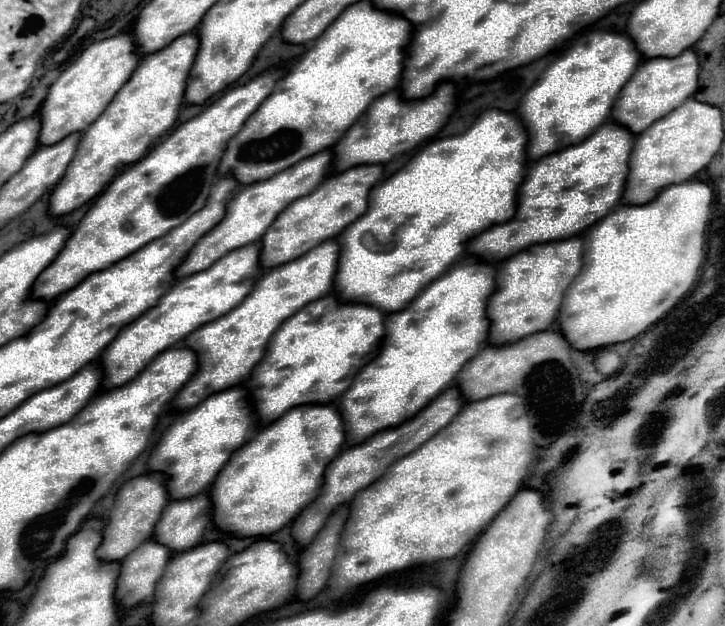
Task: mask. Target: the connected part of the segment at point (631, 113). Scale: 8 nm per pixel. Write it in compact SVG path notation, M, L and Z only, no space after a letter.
M692 48L684 50L674 58L644 60L630 78L630 82L622 88L612 108L612 118L618 124L630 128L634 134L640 134L652 122L664 118L666 114L670 114L670 110L676 110L684 100L688 100L698 90L698 70L698 54Z

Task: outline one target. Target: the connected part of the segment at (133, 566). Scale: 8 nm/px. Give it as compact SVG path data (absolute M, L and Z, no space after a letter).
M154 536L144 540L134 552L122 560L122 572L118 578L116 600L126 610L148 602L156 590L158 580L164 574L164 568L172 552L160 544Z

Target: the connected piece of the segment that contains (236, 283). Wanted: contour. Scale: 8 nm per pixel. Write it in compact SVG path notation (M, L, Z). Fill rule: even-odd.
M258 242L242 246L222 256L210 268L180 278L154 308L138 318L138 322L124 326L122 334L118 334L118 338L114 338L114 342L110 342L110 346L100 356L100 364L106 374L104 388L116 388L130 382L160 352L180 344L188 334L198 330L198 326L204 326L206 322L212 322L214 318L220 318L238 306L252 292L254 282L264 272L260 266L260 250L262 246Z

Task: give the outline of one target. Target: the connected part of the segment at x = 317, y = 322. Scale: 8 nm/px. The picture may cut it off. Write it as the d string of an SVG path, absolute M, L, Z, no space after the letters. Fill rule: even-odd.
M336 294L318 298L290 316L274 332L266 356L250 376L248 388L258 416L270 422L294 406L336 400L352 384L356 372L378 356L382 322L382 310L362 302L342 302Z

